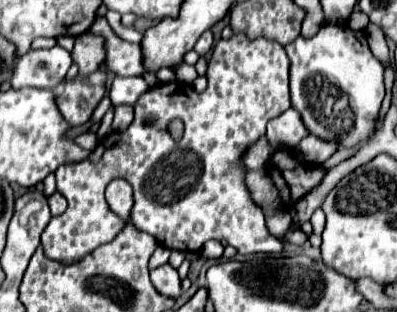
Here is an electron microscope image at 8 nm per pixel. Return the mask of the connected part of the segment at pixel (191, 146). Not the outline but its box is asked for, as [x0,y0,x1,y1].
[41,34,291,262]

